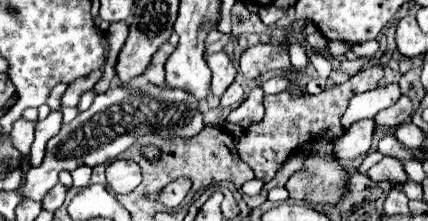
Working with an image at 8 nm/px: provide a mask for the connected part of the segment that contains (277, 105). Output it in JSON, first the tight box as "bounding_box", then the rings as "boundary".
{"bounding_box":[236,65,384,183],"boundary":[[[372,65],[356,73],[354,77],[350,77],[346,83],[326,89],[318,95],[268,95],[264,99],[264,107],[266,107],[264,119],[252,125],[248,131],[244,131],[244,135],[236,143],[240,159],[250,165],[256,179],[264,183],[270,181],[276,175],[278,167],[286,161],[286,157],[290,157],[300,145],[310,143],[312,139],[326,139],[326,141],[338,139],[344,133],[340,119],[350,99],[356,93],[376,89],[382,77],[384,77],[382,65]]]}

